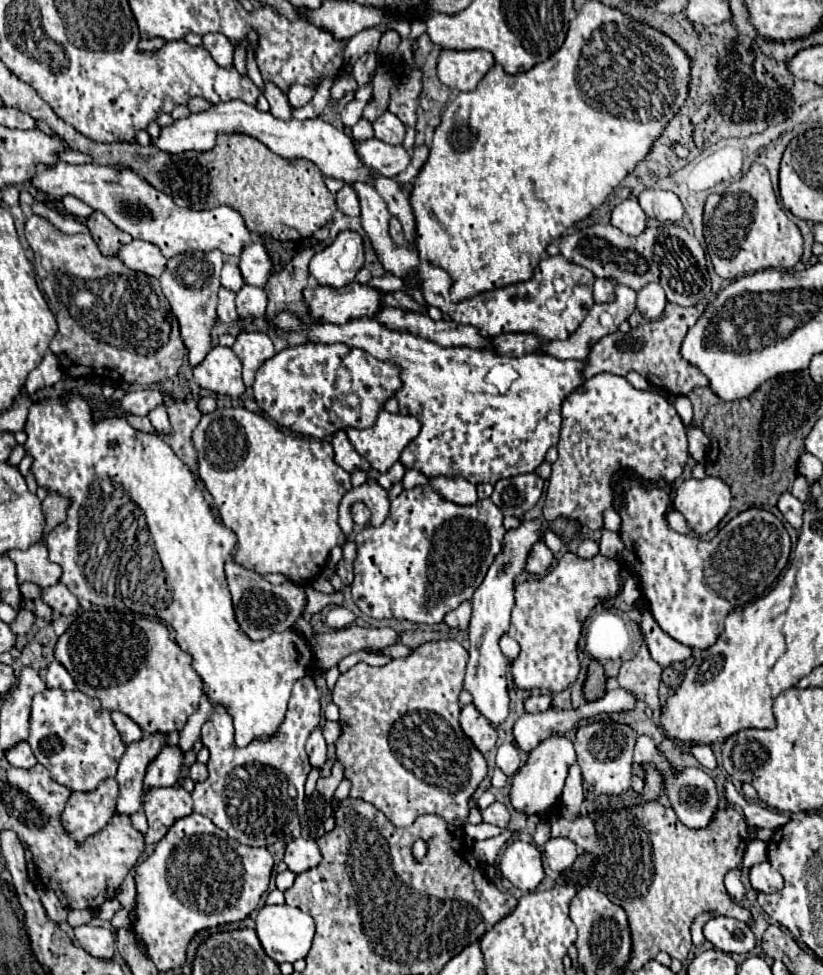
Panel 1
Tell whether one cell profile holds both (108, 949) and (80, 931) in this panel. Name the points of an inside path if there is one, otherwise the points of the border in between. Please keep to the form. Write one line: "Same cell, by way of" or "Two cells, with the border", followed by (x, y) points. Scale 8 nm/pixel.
Same cell, by way of (92, 943)

